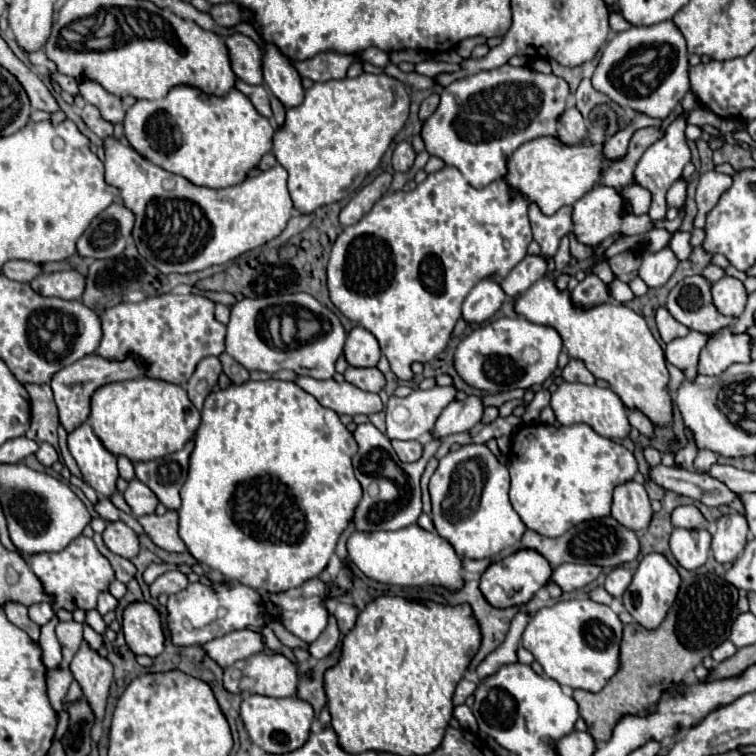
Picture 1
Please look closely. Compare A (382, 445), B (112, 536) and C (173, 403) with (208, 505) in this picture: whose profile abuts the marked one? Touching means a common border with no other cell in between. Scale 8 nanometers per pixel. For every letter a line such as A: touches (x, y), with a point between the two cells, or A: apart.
A: touches (355, 474)
B: apart
C: touches (199, 424)

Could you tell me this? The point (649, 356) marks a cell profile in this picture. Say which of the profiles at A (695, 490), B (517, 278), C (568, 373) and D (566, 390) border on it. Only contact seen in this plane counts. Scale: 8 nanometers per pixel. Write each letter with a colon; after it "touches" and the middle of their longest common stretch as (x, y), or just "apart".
A: apart
B: touches (529, 287)
C: touches (585, 366)
D: touches (619, 398)

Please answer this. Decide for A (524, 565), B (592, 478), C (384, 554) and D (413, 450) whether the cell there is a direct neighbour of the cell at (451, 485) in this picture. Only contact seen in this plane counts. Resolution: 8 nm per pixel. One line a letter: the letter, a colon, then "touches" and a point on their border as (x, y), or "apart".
A: touches (507, 554)
B: touches (509, 497)
C: touches (449, 543)
D: apart

